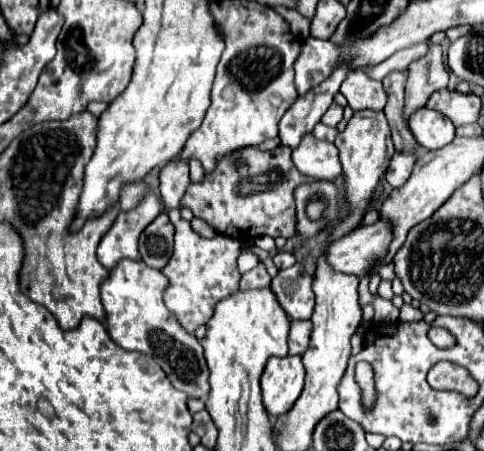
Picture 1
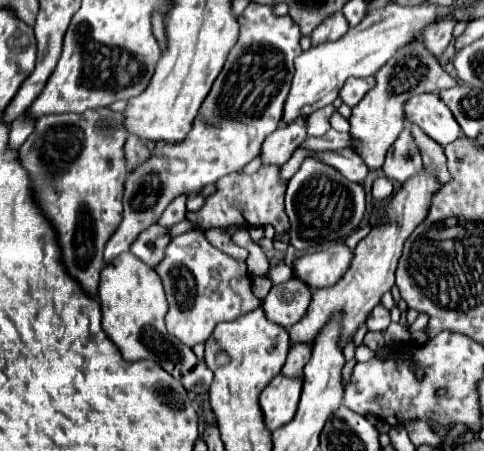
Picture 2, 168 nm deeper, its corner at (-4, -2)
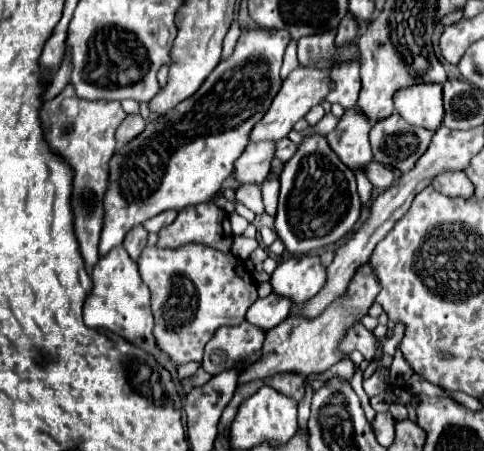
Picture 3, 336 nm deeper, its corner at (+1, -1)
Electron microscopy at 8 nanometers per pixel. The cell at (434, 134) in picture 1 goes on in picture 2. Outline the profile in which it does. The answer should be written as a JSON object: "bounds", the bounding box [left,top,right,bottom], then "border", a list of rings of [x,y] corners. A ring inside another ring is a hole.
{"bounds":[404,93,460,147],"border":[[[438,93],[416,95],[408,99],[408,103],[404,103],[404,111],[410,123],[418,125],[430,139],[444,147],[458,139],[460,127],[452,111],[448,111],[444,101],[440,101],[438,97]]]}

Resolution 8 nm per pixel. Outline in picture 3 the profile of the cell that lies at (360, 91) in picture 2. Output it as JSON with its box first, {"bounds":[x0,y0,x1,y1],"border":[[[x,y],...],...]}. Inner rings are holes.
{"bounds":[327,64,361,108],"border":[[[359,64],[343,66],[343,70],[339,70],[339,74],[335,74],[335,90],[327,96],[327,100],[337,102],[343,108],[353,108],[357,102],[359,90],[361,90]]]}

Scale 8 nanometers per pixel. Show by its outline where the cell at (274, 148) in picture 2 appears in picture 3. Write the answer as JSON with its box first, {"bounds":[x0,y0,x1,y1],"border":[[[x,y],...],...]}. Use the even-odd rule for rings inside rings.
{"bounds":[235,142,275,184],"border":[[[251,142],[243,156],[239,158],[239,162],[235,162],[235,178],[239,180],[239,184],[261,184],[269,172],[271,172],[271,160],[275,158],[275,142]]]}

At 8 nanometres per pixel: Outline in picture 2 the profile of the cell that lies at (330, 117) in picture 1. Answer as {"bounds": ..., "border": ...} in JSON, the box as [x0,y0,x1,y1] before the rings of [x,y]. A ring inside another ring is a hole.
{"bounds":[306,105,336,137],"border":[[[328,105],[328,107],[322,107],[320,111],[314,111],[312,115],[308,115],[308,119],[306,119],[306,133],[312,135],[312,137],[324,135],[330,129],[330,115],[334,111],[336,109],[332,105]]]}

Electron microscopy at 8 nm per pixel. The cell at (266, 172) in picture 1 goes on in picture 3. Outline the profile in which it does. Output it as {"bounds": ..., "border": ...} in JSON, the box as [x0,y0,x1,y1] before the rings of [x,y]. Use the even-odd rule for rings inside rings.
{"bounds":[159,204,233,252],"border":[[[197,204],[183,208],[177,220],[159,232],[159,246],[175,248],[187,242],[201,242],[215,250],[229,252],[233,234],[229,218],[215,204]]]}

